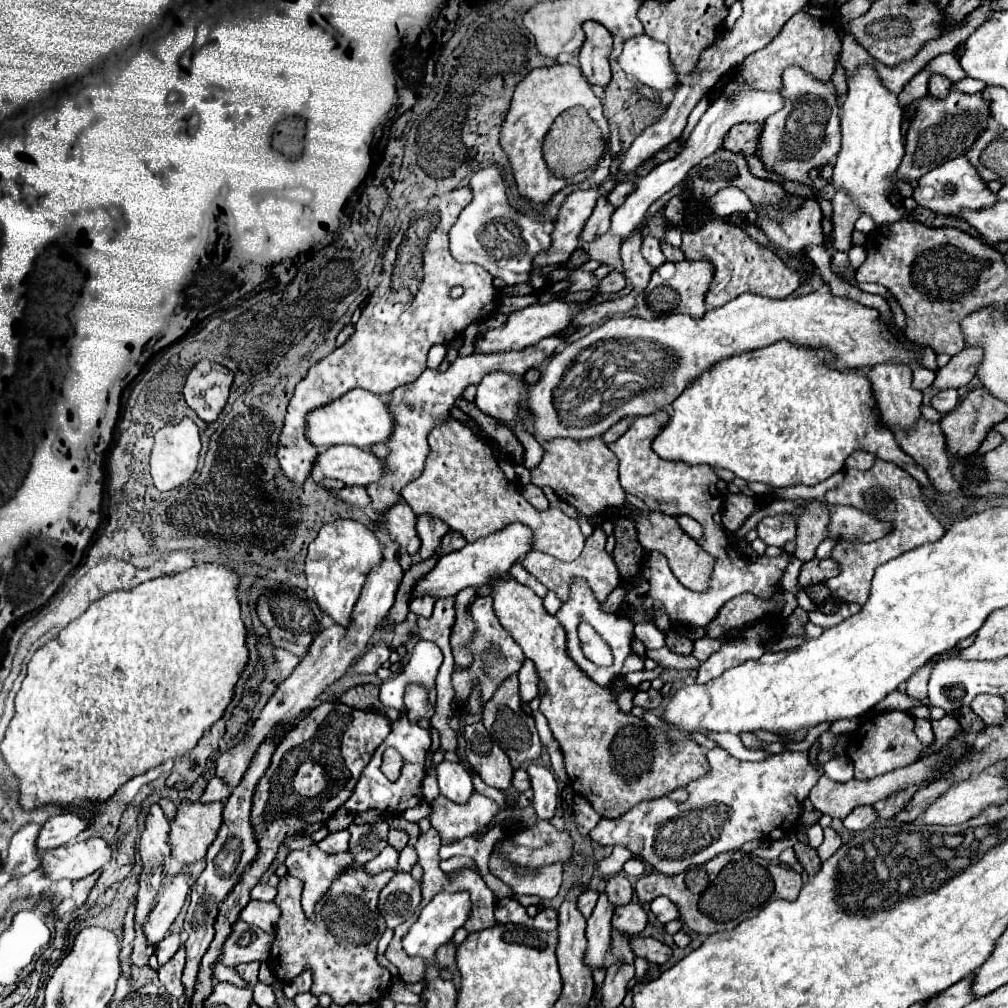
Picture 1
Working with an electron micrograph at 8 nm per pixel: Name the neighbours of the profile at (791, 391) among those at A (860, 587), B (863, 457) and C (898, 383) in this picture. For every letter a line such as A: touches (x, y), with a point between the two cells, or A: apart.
A: touches (901, 468)
B: touches (857, 449)
C: touches (870, 387)

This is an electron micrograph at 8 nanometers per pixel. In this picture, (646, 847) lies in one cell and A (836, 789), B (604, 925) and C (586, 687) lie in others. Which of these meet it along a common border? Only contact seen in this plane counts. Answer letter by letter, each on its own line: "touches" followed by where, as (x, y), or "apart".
A: touches (813, 785)
B: apart
C: touches (633, 807)

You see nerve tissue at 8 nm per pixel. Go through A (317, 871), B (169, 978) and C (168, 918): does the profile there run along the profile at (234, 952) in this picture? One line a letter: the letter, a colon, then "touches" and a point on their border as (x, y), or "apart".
A: apart
B: apart
C: apart

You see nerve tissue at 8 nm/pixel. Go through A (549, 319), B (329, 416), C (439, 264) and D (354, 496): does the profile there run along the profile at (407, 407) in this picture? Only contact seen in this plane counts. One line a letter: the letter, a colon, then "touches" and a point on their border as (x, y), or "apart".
A: touches (516, 350)
B: touches (392, 419)
C: touches (405, 384)
D: touches (368, 495)

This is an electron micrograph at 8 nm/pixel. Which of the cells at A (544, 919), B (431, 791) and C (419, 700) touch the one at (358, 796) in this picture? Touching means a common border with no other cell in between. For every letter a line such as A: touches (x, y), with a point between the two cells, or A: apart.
A: apart
B: touches (421, 786)
C: touches (409, 721)

